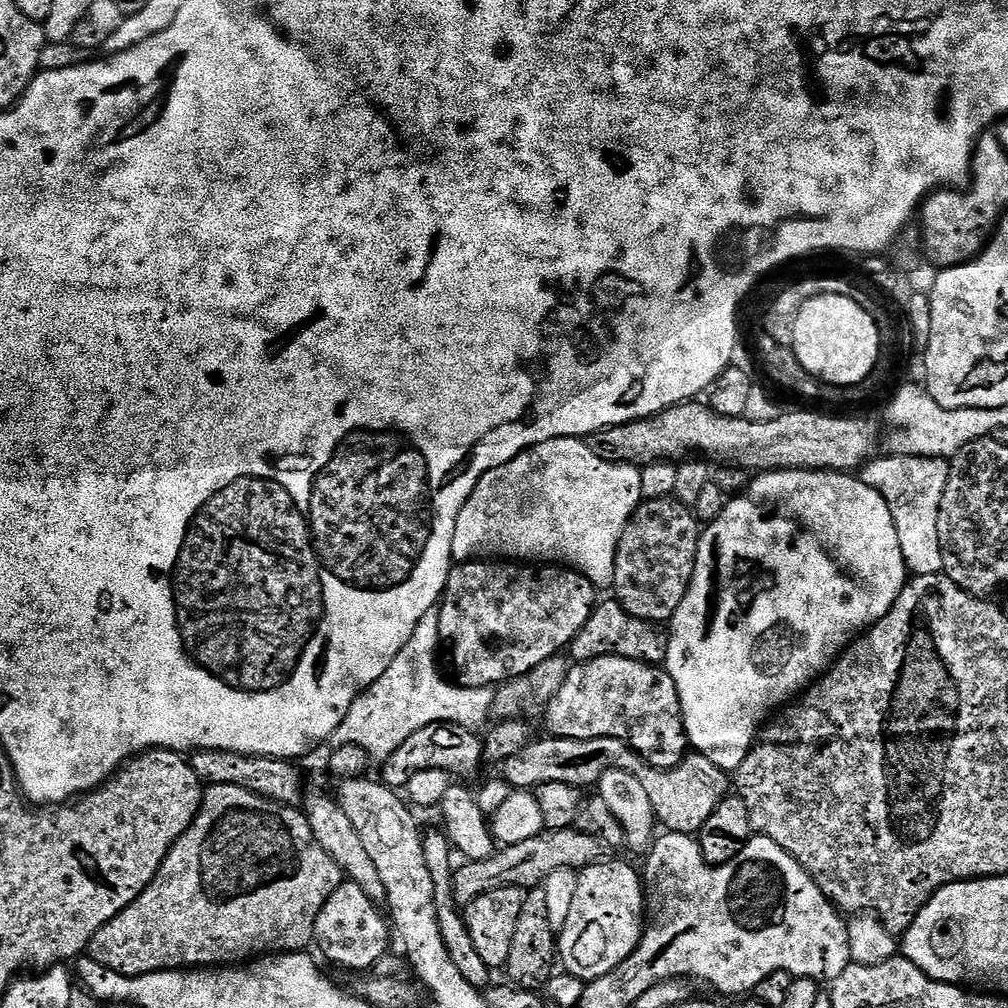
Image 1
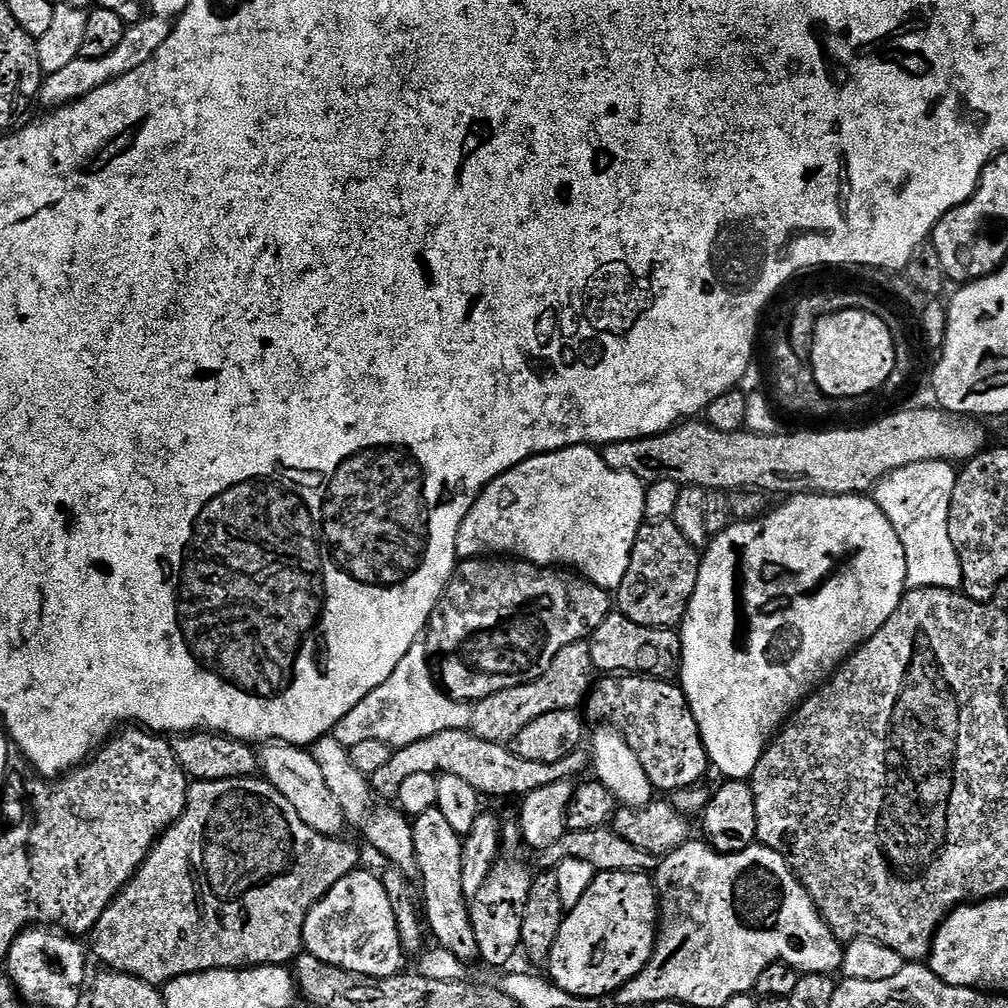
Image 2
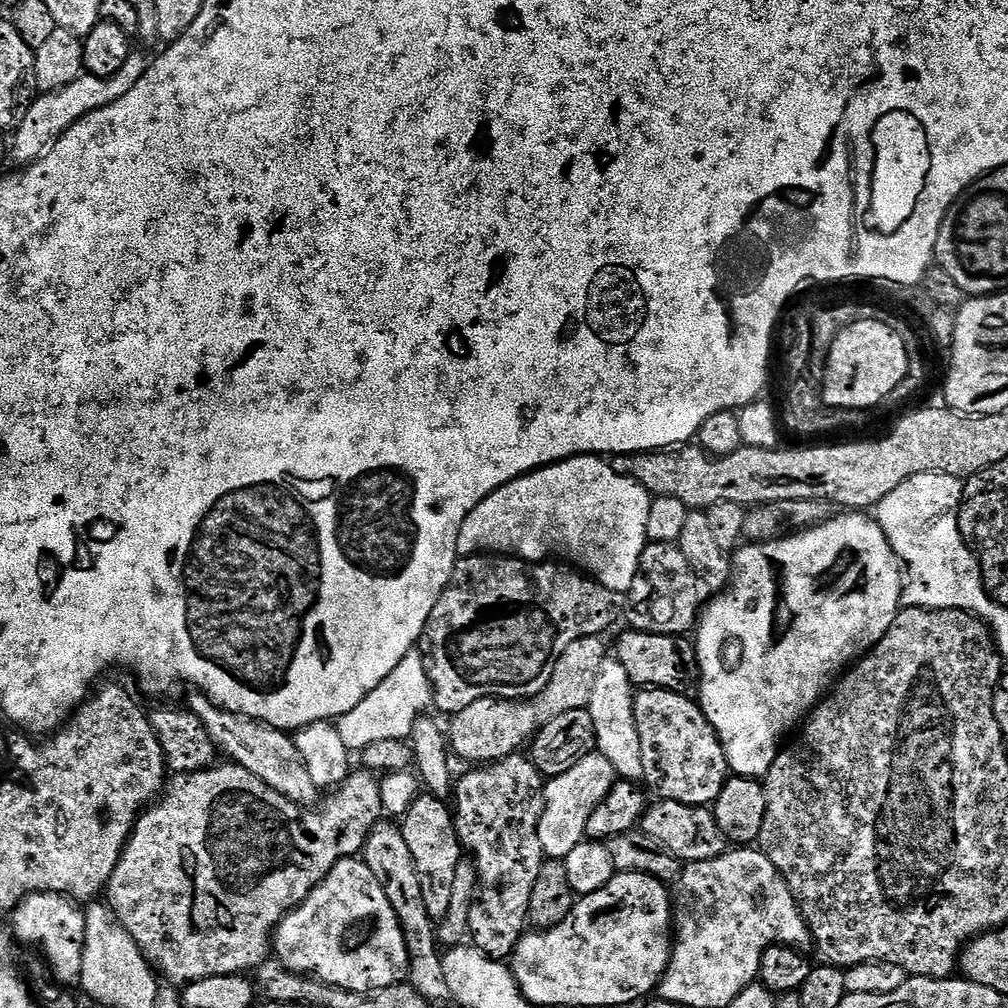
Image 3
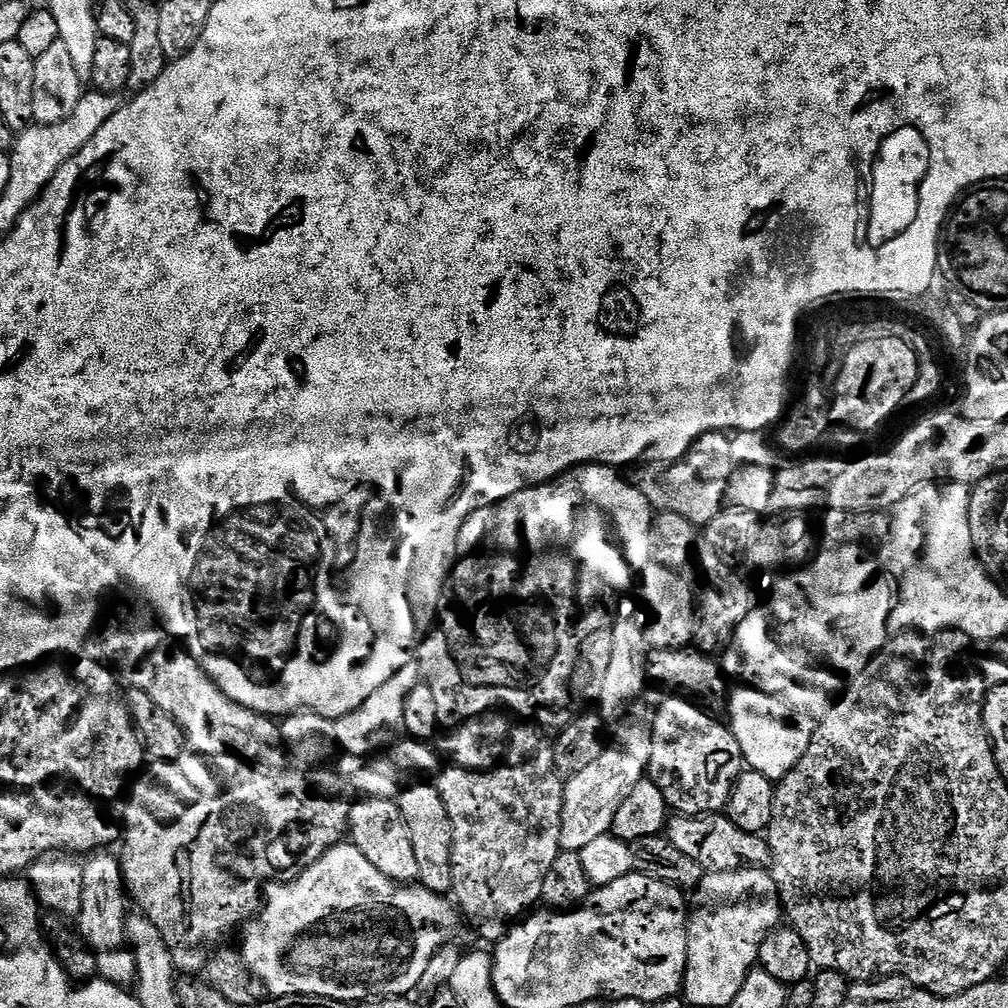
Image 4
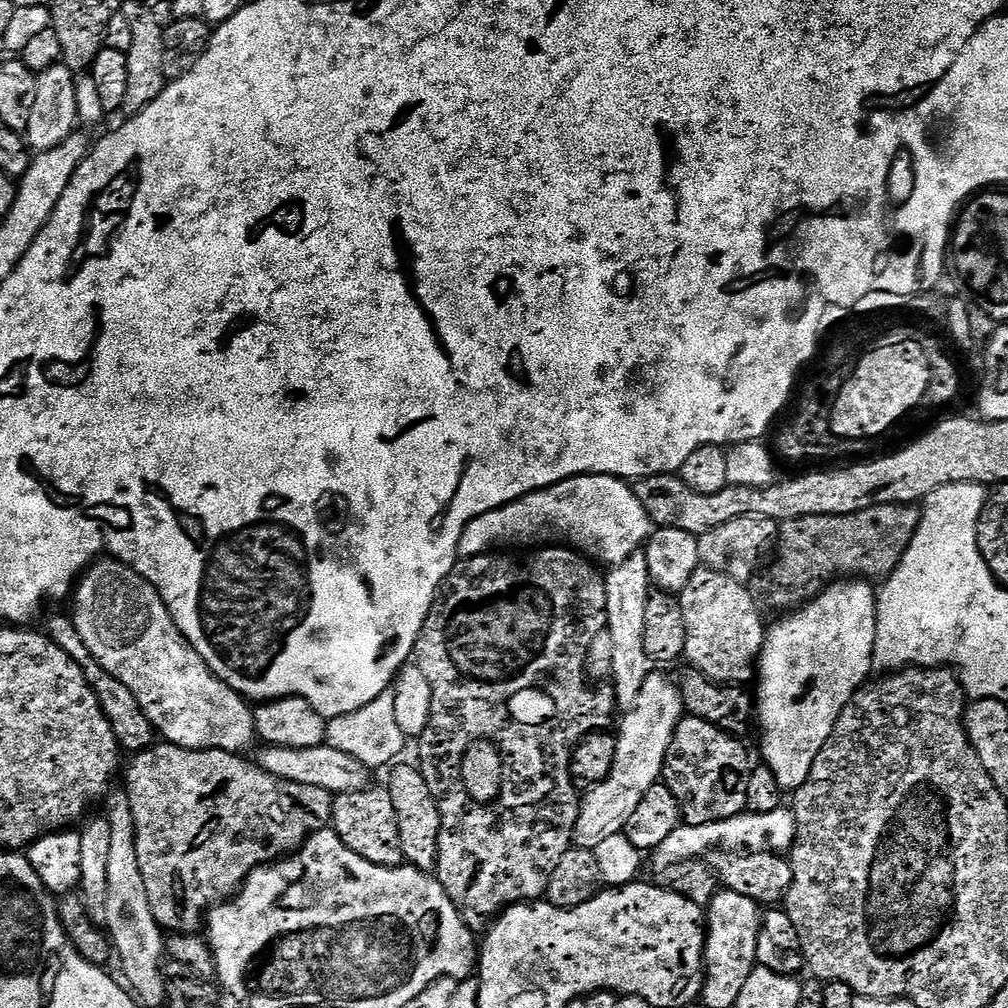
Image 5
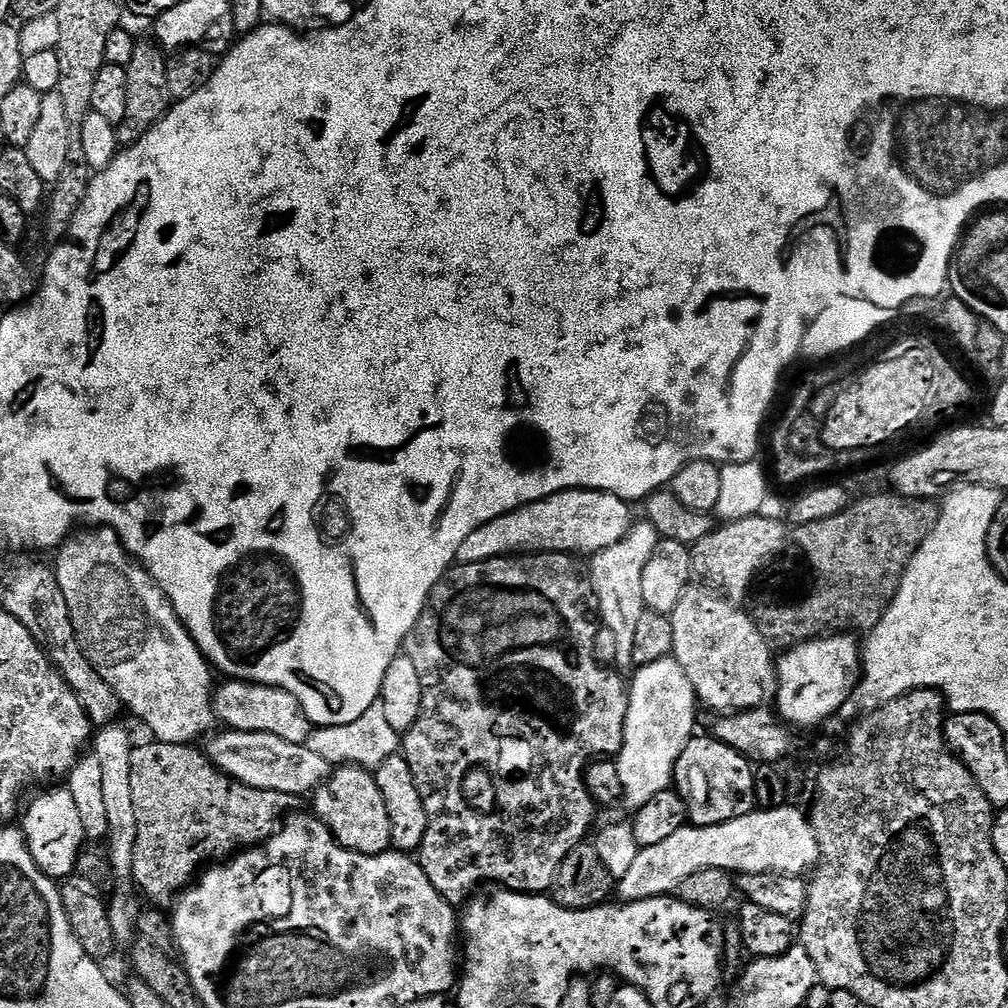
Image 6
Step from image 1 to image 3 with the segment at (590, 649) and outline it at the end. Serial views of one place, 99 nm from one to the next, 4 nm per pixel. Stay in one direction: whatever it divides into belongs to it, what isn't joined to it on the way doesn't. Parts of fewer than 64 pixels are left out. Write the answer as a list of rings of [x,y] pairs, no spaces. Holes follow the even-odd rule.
[[[627,630],[616,644],[615,659],[626,666],[626,674],[637,688],[695,689],[700,678],[700,663],[696,657],[696,645],[687,635],[663,636],[653,632]]]

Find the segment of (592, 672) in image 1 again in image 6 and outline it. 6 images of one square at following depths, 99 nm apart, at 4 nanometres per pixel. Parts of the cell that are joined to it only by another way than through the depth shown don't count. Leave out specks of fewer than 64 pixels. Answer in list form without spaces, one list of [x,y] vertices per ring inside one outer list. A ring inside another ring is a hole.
[[[711,734],[693,735],[692,741],[682,752],[676,763],[676,775],[674,777],[675,787],[688,806],[689,821],[695,827],[714,826],[722,822],[730,822],[734,818],[742,818],[750,814],[757,807],[756,796],[756,773],[753,761],[742,755],[738,750],[734,750],[729,744],[724,744]]]

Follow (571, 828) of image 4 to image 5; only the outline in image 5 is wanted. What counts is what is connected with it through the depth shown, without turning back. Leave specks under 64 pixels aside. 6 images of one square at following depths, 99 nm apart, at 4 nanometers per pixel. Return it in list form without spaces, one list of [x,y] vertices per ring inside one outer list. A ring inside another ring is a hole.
[[[656,670],[649,671],[642,686],[638,702],[627,713],[624,721],[619,721],[620,732],[616,736],[617,756],[609,776],[591,785],[580,800],[580,813],[576,819],[574,844],[577,848],[595,849],[605,840],[621,835],[630,822],[630,814],[638,810],[646,790],[654,786],[664,770],[664,759],[670,750],[670,742],[676,733],[676,725],[684,719],[684,700],[675,679]]]

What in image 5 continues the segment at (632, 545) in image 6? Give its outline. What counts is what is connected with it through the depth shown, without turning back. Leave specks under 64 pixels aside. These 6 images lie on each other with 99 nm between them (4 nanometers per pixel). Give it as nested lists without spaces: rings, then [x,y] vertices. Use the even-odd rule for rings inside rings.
[[[638,551],[611,569],[606,576],[608,595],[608,622],[606,627],[614,638],[614,662],[610,677],[615,689],[616,702],[621,709],[631,710],[642,694],[642,686],[650,671],[650,661],[646,654],[646,602],[650,595],[648,563],[643,551]]]

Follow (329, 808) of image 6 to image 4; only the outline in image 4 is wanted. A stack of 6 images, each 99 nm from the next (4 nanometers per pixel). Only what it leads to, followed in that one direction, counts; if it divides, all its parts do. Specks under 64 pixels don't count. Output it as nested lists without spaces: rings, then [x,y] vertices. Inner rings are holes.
[[[371,798],[357,799],[357,804],[353,803],[348,809],[348,836],[350,842],[358,850],[362,850],[362,854],[366,854],[366,858],[373,866],[378,866],[378,870],[382,874],[386,874],[386,878],[390,878],[395,884],[408,886],[418,877],[418,858],[414,858],[414,846],[410,842],[410,830],[406,830],[406,822],[400,813],[400,806],[396,800],[374,800]]]

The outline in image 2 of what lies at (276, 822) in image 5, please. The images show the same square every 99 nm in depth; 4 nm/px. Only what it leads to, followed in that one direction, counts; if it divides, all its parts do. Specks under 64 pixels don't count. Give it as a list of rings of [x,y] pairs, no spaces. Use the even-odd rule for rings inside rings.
[[[455,728],[454,730],[442,730],[430,738],[422,738],[410,746],[395,749],[390,758],[390,762],[386,762],[386,766],[382,766],[382,770],[378,770],[378,774],[371,776],[370,783],[377,797],[388,798],[384,796],[392,796],[392,798],[396,798],[399,797],[402,782],[406,782],[406,778],[412,777],[413,774],[448,773],[462,778],[462,782],[470,782],[470,786],[474,786],[474,790],[480,793],[481,797],[517,796],[517,798],[523,798],[542,786],[550,786],[559,780],[576,778],[579,772],[586,770],[588,772],[589,768],[590,752],[589,749],[584,746],[577,748],[576,751],[570,753],[568,756],[564,756],[560,761],[547,764],[546,762],[536,762],[531,761],[529,758],[519,757],[518,754],[512,752],[511,747],[503,744],[486,742],[482,738],[478,738],[475,733],[468,728]],[[249,778],[246,780],[219,780],[218,782],[206,782],[205,780],[197,780],[189,787],[188,801],[186,802],[186,810],[171,826],[165,830],[157,840],[151,852],[148,853],[148,857],[144,859],[144,864],[134,874],[134,878],[130,883],[124,887],[122,891],[114,897],[108,904],[108,909],[102,914],[102,918],[98,918],[98,922],[93,926],[90,939],[92,939],[92,948],[90,944],[90,952],[93,957],[96,956],[101,960],[103,967],[108,970],[116,972],[125,972],[131,976],[137,976],[142,978],[148,984],[155,984],[157,986],[163,986],[169,984],[174,978],[179,976],[185,976],[186,974],[194,974],[195,972],[209,972],[215,968],[256,968],[260,964],[278,964],[281,966],[288,966],[295,961],[296,957],[305,951],[304,946],[304,923],[308,917],[308,911],[316,905],[316,903],[329,892],[334,885],[338,882],[342,882],[342,878],[346,878],[351,872],[357,871],[361,867],[360,864],[360,852],[351,844],[350,841],[344,840],[345,838],[337,838],[334,836],[323,836],[318,834],[318,830],[314,830],[310,826],[306,826],[306,822],[302,822],[302,818],[298,818],[298,810],[294,810],[294,806],[290,806],[290,802],[286,802],[286,798],[282,794],[278,794],[278,790],[273,784],[269,784],[267,780],[263,778]]]

